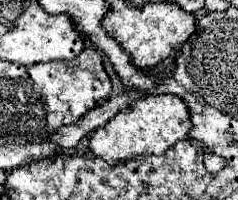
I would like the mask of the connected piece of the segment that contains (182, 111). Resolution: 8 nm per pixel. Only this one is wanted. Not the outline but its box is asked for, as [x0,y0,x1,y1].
[89,94,191,164]

